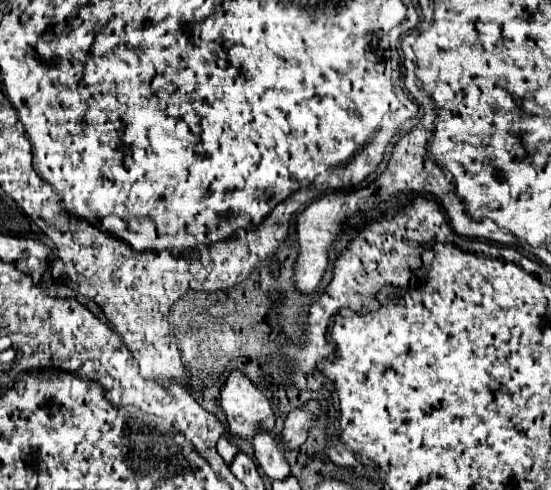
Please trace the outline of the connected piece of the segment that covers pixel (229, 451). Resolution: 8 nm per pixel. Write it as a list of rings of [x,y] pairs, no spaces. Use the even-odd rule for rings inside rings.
[[[220,437],[220,441],[218,441],[218,453],[226,461],[226,465],[230,465],[234,461],[234,457],[238,455],[238,447],[232,445],[228,437]]]

